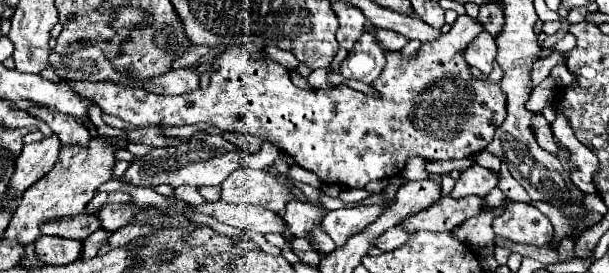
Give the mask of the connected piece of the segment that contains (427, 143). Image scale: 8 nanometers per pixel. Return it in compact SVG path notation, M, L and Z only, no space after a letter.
M459 16L447 34L439 36L431 44L421 44L417 54L411 58L403 58L401 52L385 52L385 68L371 84L379 96L367 96L343 84L331 90L299 90L289 80L289 70L285 66L269 56L253 54L243 46L231 46L215 54L211 62L211 68L215 70L211 74L211 84L205 90L199 88L187 96L155 96L143 92L141 88L113 82L71 82L71 86L79 88L83 96L91 96L91 102L95 102L105 114L119 116L133 126L145 128L157 122L163 126L193 126L209 122L221 130L237 130L255 138L263 136L261 140L275 144L301 168L315 172L321 182L363 188L371 180L397 176L413 156L423 160L467 158L485 150L493 140L495 130L507 116L507 98L499 84L475 80L469 72L469 64L463 58L467 44L479 32L483 32L483 26L477 22L477 18Z

